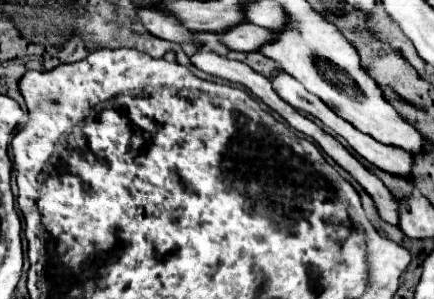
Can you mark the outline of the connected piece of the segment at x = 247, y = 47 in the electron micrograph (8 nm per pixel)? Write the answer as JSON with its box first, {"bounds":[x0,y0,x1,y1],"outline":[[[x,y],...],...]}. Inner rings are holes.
{"bounds":[220,23,276,51],"outline":[[[252,23],[234,25],[232,29],[220,33],[220,41],[228,49],[236,49],[236,51],[258,51],[260,45],[264,45],[264,41],[272,41],[274,37],[276,37],[274,31],[268,31]]]}

